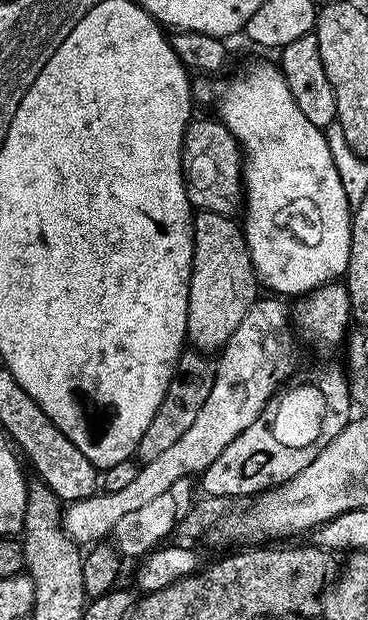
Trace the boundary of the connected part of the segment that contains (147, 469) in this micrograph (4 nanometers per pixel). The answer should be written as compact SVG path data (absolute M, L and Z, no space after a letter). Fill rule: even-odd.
M260 297L255 300L245 317L241 317L241 325L233 329L233 337L229 337L223 350L218 352L213 389L209 389L209 398L205 400L205 405L201 405L190 429L154 461L142 464L138 468L140 471L116 491L100 490L63 507L63 532L74 543L94 545L104 542L121 517L144 508L144 504L172 489L181 478L191 479L216 466L221 453L225 453L225 449L229 449L229 445L233 445L233 441L241 437L253 421L257 421L265 405L274 400L280 388L296 374L297 335L293 330L289 307L283 304L286 302L282 298L267 298L271 299Z

